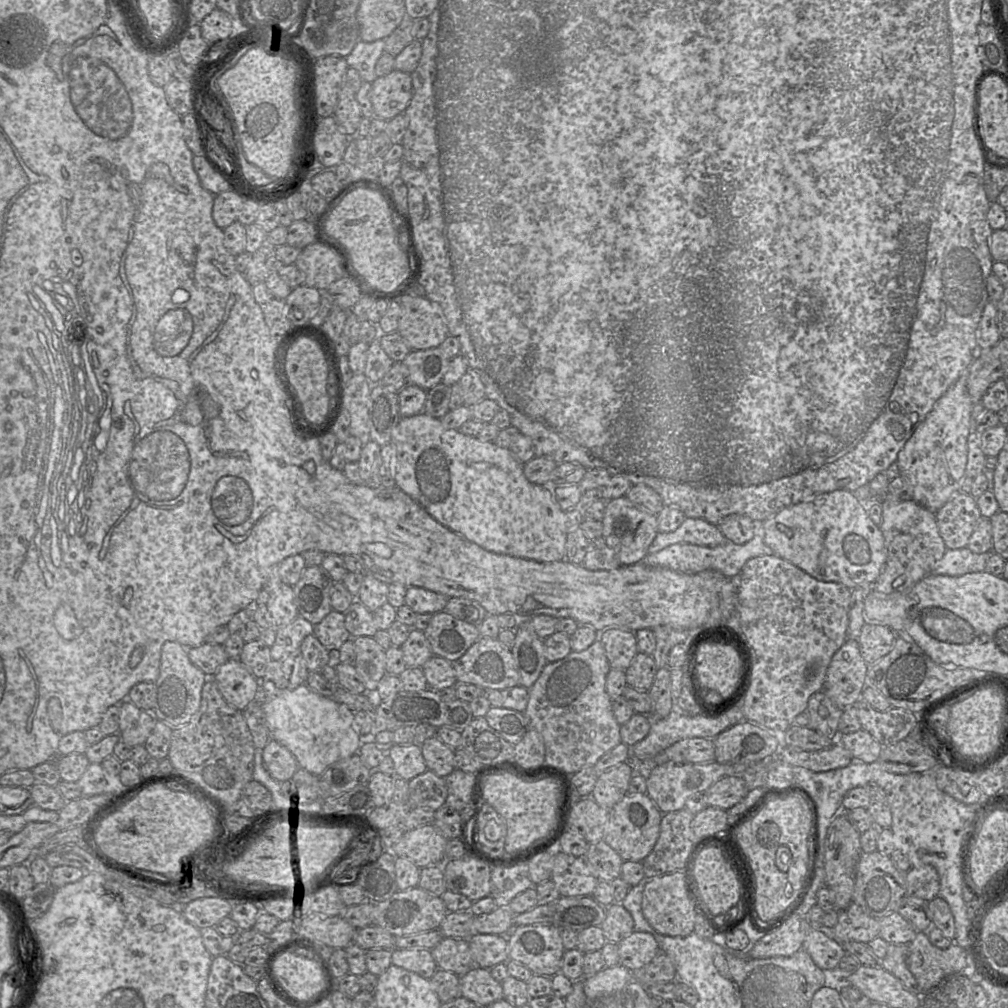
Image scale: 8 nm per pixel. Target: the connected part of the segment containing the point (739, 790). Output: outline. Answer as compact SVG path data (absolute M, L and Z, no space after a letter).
M727 776L712 784L704 793L707 806L728 810L747 795L748 786L742 776Z

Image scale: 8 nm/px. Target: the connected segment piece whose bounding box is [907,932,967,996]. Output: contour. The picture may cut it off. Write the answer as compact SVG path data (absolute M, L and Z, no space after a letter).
M917 932L907 945L907 966L921 989L921 996L946 977L962 973L967 964L967 950L955 942L946 949L931 944L927 933Z

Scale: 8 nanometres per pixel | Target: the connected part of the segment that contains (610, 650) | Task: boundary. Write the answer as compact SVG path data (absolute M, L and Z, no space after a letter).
M617 627L598 632L611 668L626 670L639 652L635 632Z

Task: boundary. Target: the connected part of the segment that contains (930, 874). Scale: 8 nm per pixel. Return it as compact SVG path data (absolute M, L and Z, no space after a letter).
M933 866L911 867L906 873L906 895L931 901L939 895L939 875Z

